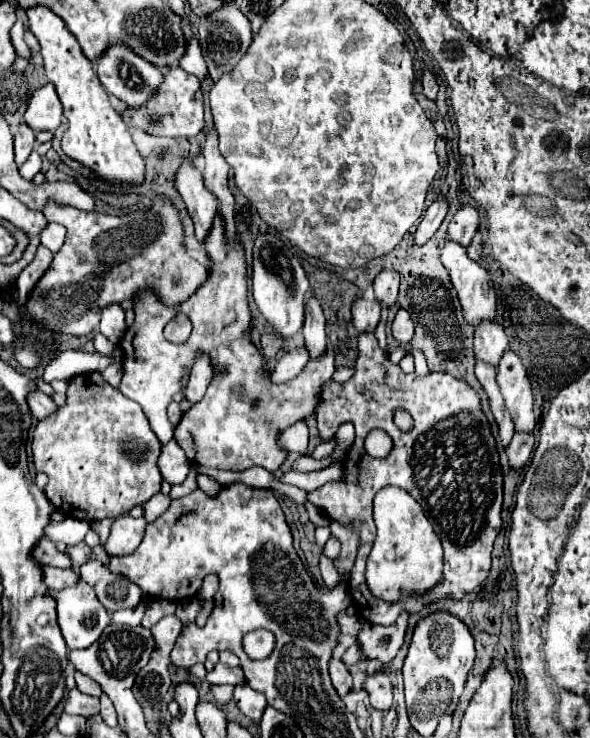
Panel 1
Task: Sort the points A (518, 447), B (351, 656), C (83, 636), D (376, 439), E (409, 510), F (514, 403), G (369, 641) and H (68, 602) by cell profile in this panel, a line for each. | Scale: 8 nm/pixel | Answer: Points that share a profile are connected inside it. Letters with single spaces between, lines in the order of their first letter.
A
B
C H
D
E
F
G

